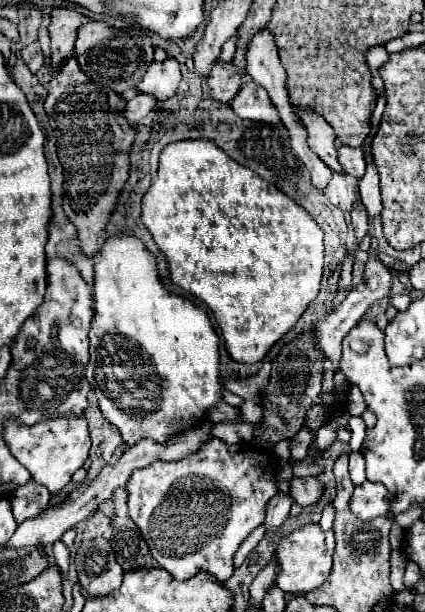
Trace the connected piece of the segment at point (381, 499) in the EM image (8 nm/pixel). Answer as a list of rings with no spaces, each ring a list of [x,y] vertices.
[[[364,481],[362,485],[354,487],[352,499],[350,499],[350,511],[358,519],[374,519],[376,515],[384,515],[388,507],[388,493],[382,483]]]

